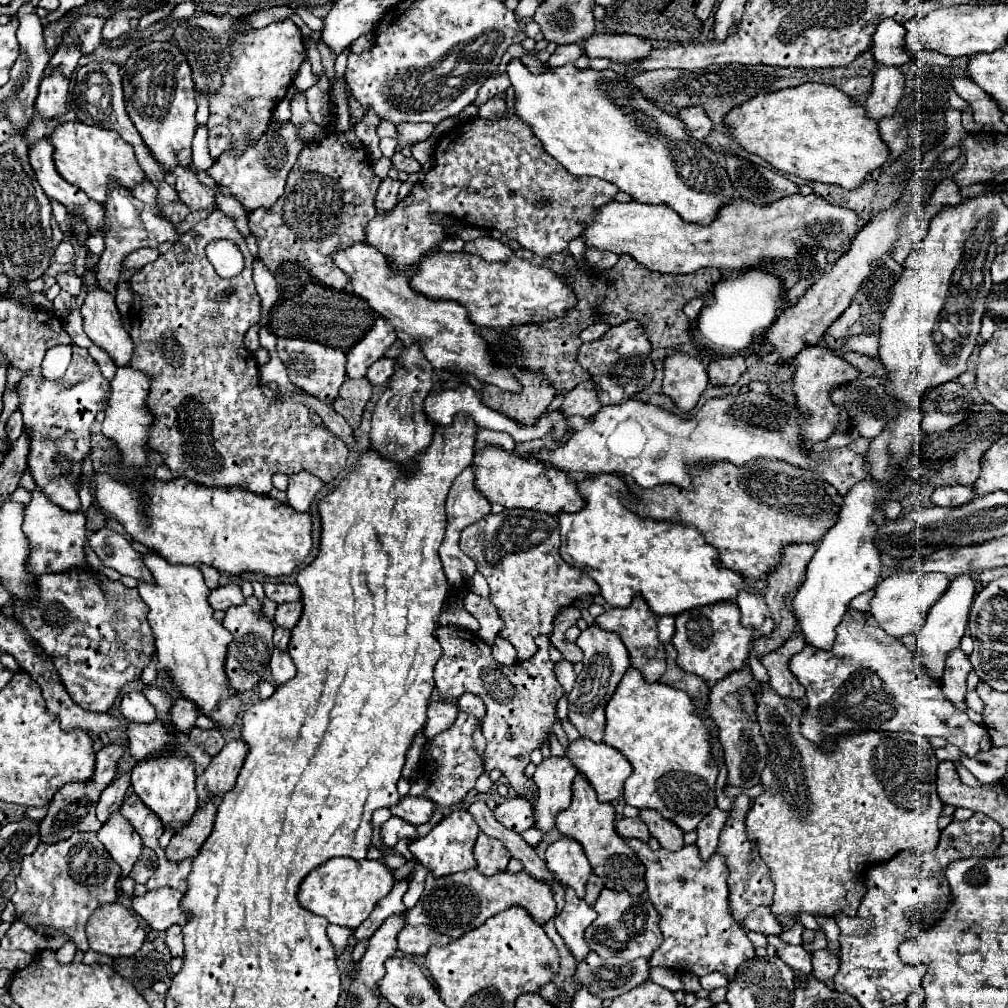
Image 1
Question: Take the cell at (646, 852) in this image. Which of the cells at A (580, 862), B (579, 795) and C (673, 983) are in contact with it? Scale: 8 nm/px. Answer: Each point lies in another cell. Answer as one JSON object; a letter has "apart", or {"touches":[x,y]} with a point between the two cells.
{"A":"apart","B":{"touches":[640,862]},"C":{"touches":[666,966]}}

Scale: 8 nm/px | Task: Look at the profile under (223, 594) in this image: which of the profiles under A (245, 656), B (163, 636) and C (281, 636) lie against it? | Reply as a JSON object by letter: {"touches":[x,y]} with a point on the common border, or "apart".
{"A":{"touches":[237,605]},"B":{"touches":[209,602]},"C":"apart"}

